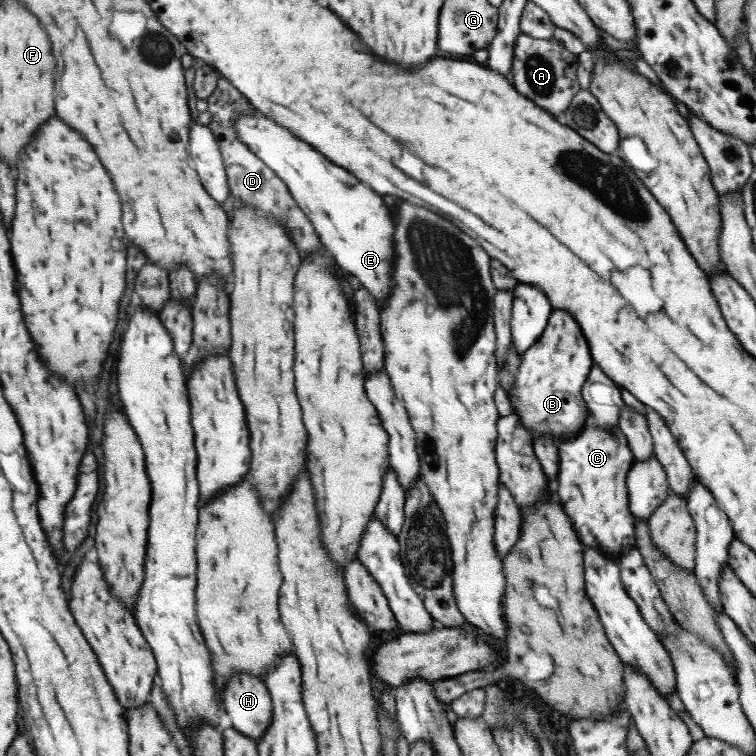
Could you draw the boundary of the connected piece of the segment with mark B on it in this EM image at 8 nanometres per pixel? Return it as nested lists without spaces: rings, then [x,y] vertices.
[[[554,309],[542,338],[523,354],[517,383],[511,390],[513,411],[521,417],[521,423],[531,433],[533,442],[537,441],[539,435],[553,435],[563,442],[582,430],[590,417],[581,398],[581,386],[593,361],[590,345],[577,321],[567,309]]]

